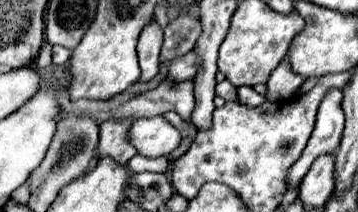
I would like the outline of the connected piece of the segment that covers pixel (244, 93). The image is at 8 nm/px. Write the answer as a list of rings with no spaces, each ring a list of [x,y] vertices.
[[[237,87],[237,95],[239,95],[239,101],[243,105],[249,105],[249,107],[257,107],[261,103],[265,103],[265,95],[259,95],[253,91],[253,87]]]

